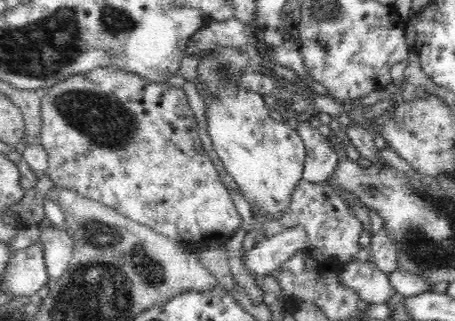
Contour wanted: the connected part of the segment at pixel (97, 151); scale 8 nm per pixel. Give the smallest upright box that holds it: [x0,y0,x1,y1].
[41,68,242,253]

